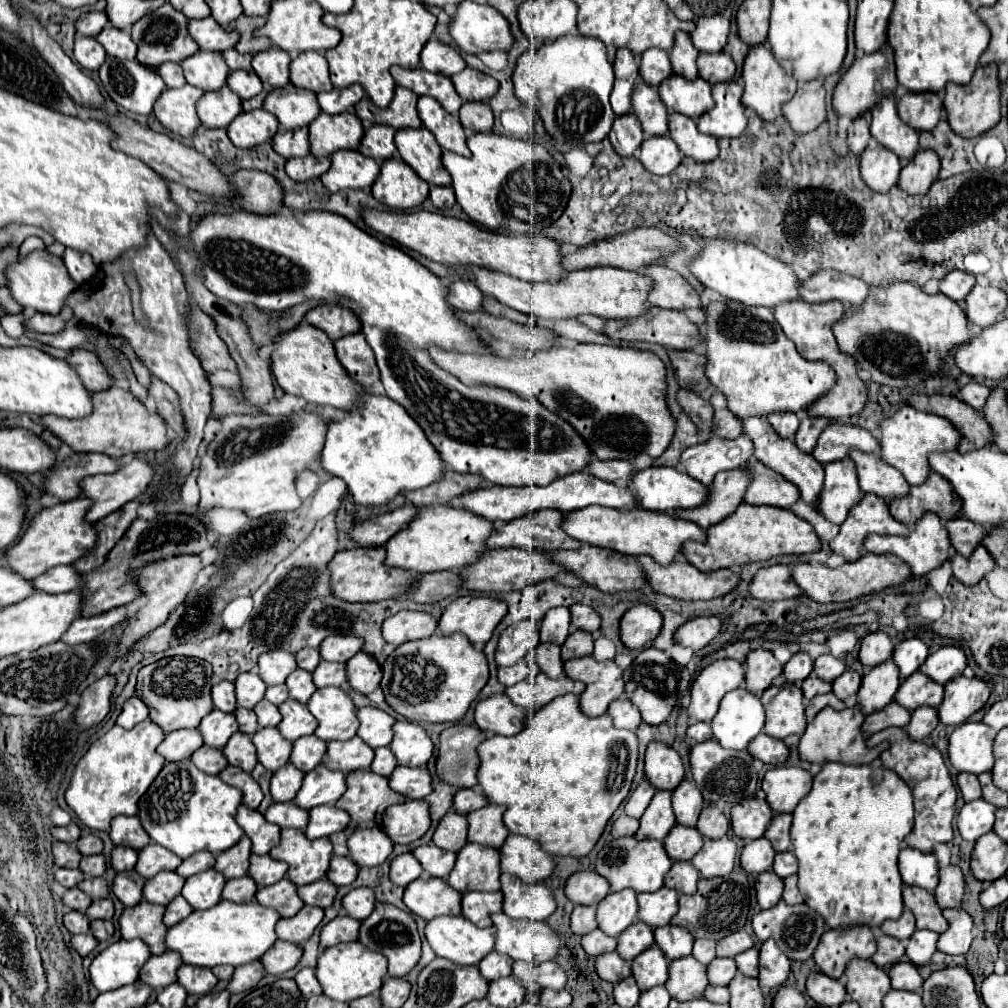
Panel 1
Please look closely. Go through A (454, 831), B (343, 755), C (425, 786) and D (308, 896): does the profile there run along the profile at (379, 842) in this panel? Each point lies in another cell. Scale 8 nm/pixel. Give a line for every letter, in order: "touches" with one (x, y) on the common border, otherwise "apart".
A: apart
B: apart
C: apart
D: apart

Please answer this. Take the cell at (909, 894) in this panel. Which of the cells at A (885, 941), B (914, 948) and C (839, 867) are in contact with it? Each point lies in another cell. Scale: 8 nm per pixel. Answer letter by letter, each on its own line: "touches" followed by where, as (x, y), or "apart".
A: apart
B: touches (929, 929)
C: touches (902, 897)

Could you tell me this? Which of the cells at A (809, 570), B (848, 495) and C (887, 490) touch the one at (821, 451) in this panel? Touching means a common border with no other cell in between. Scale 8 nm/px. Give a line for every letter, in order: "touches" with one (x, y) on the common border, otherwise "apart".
A: apart
B: touches (835, 460)
C: touches (861, 451)

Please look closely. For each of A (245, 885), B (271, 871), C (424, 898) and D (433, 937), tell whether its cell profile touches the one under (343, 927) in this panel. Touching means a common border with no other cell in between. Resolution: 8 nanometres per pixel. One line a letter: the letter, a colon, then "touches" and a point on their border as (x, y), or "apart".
A: apart
B: apart
C: apart
D: apart

